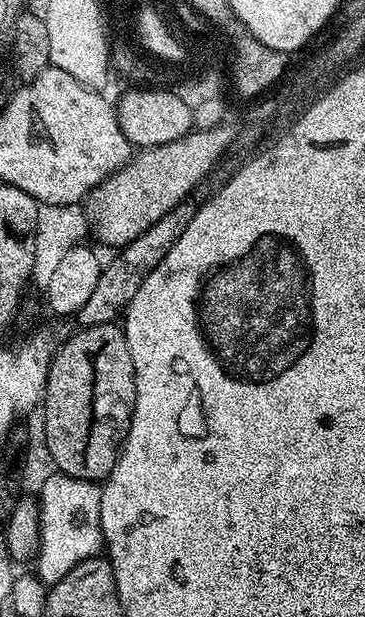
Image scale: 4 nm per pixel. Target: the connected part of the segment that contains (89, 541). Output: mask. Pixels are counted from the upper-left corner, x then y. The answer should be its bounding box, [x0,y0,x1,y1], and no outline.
[35,472,103,582]

